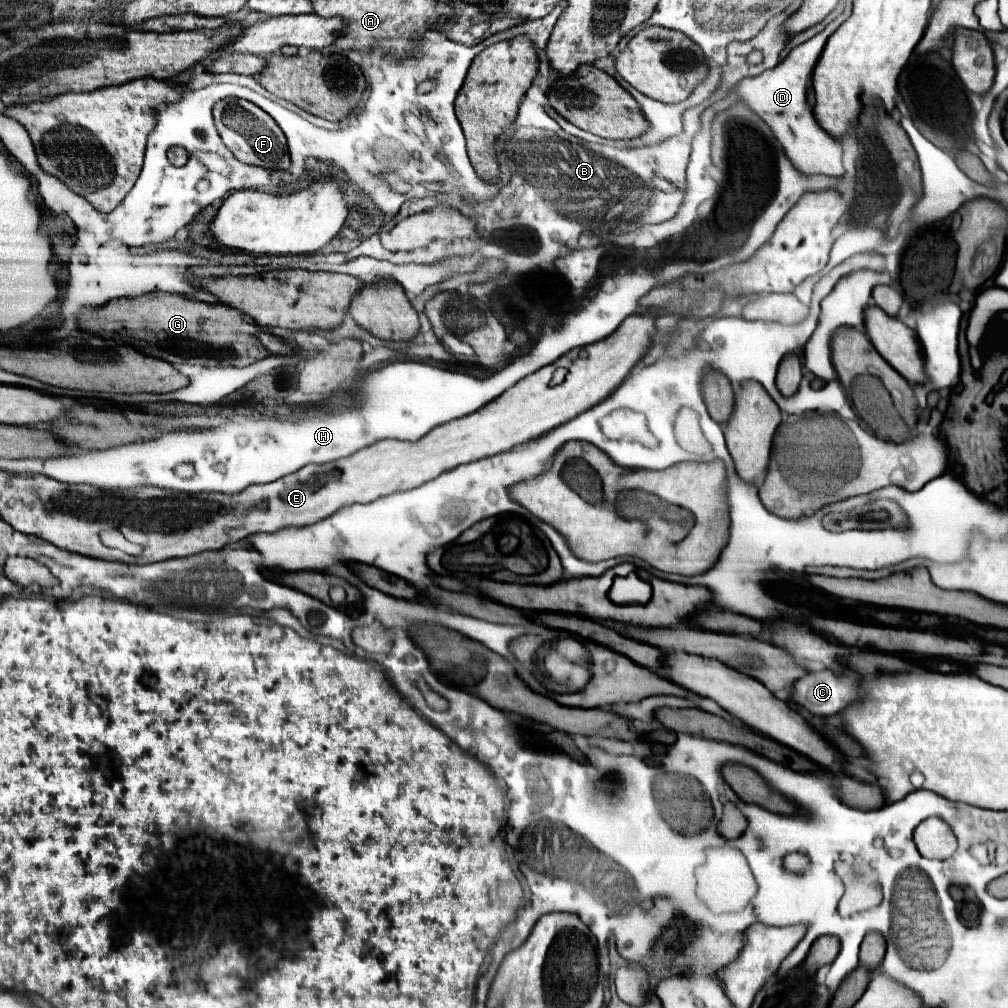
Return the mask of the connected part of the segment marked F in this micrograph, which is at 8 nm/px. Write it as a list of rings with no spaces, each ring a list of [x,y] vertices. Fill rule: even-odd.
[[[225,98],[219,104],[215,104],[213,116],[215,116],[215,124],[217,124],[217,130],[223,138],[223,142],[231,148],[231,152],[241,162],[271,168],[271,170],[289,168],[289,152],[287,152],[285,134],[275,124],[275,120],[267,112],[263,112],[259,106],[255,106],[247,100]],[[235,102],[239,102],[239,104],[235,104]]]

